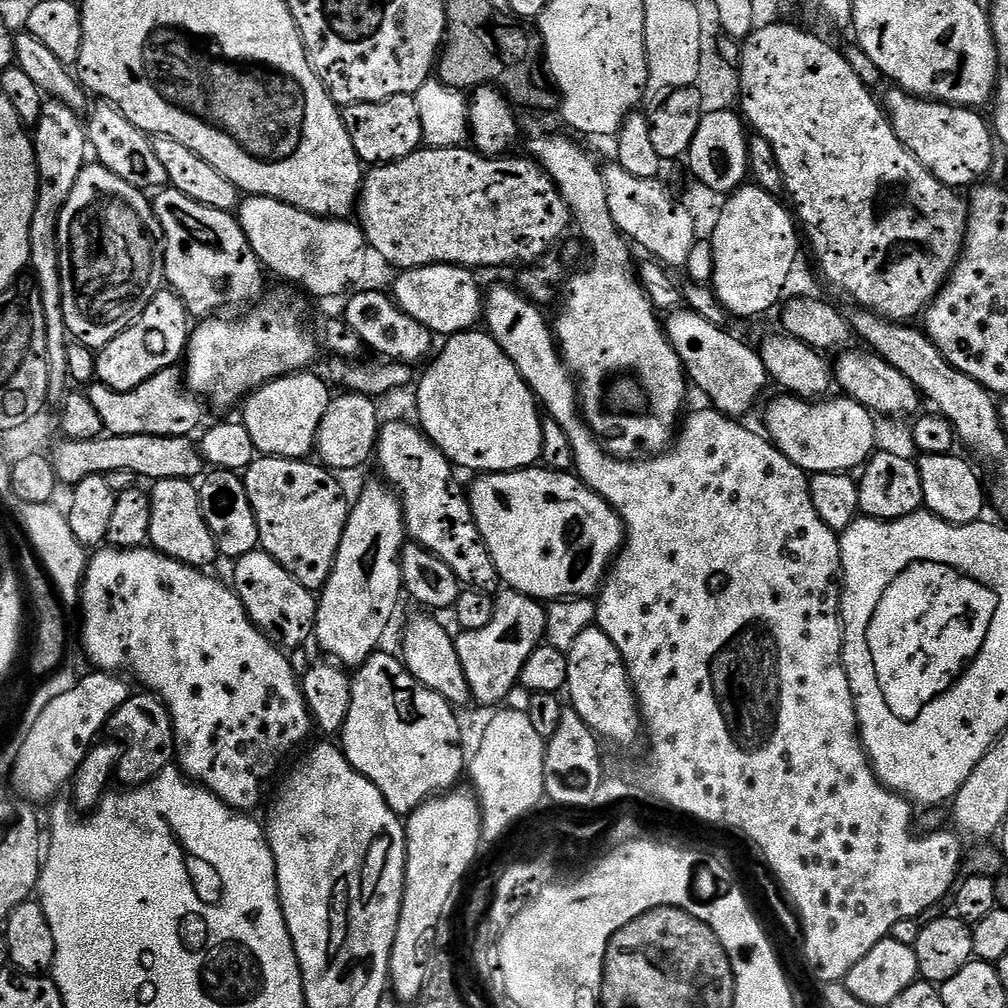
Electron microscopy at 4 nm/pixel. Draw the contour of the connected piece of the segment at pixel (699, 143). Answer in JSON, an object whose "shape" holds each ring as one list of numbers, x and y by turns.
{"shape":[[735,111,704,113,686,155,689,170,701,180,700,184,705,188,725,194,735,192,750,176,749,137,745,121]]}

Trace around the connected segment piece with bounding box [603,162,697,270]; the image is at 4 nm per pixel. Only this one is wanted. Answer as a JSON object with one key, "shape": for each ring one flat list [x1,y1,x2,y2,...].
{"shape":[[612,162,609,168,603,169,606,182,606,202,610,206,610,218,614,218,614,226,620,231,620,235,627,238,637,249,645,248,653,261,659,262,669,269,683,269,697,242,694,230,694,219,691,217,687,203,678,201,672,197,672,192,663,184,663,179,634,178,627,170,622,170,618,162]]}

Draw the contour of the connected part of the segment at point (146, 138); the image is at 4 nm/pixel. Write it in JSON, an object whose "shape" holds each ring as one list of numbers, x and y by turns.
{"shape":[[100,102,97,105,88,118,86,116,86,131,91,151,99,164,106,166,110,174,118,174,122,182,130,182,130,186,145,194,169,187,166,170,154,155,149,133,134,126,134,122,130,122,130,118,122,115,113,104]]}

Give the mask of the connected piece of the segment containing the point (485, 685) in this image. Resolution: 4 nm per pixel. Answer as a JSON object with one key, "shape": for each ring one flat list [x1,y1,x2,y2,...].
{"shape":[[504,590,495,597,495,602,494,618,490,618,488,625,482,626,482,630,461,631,460,636,455,637,458,659,462,664,462,670,465,671,466,682,469,683,471,699,480,706,503,705,507,701,504,699,511,694,512,687,515,689,519,685,522,666,526,666,526,658,530,658,536,647,546,640,547,611,541,601,532,599,524,593]]}

